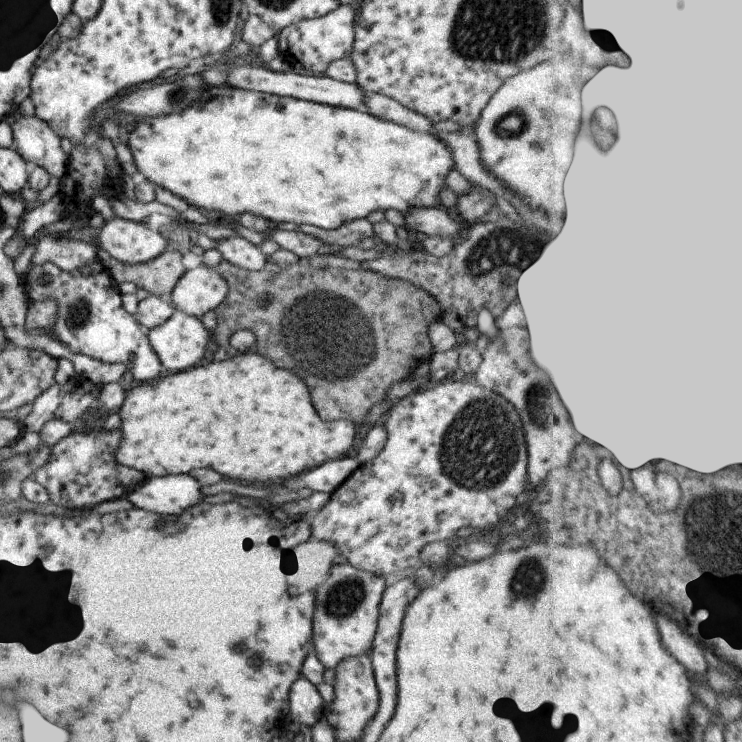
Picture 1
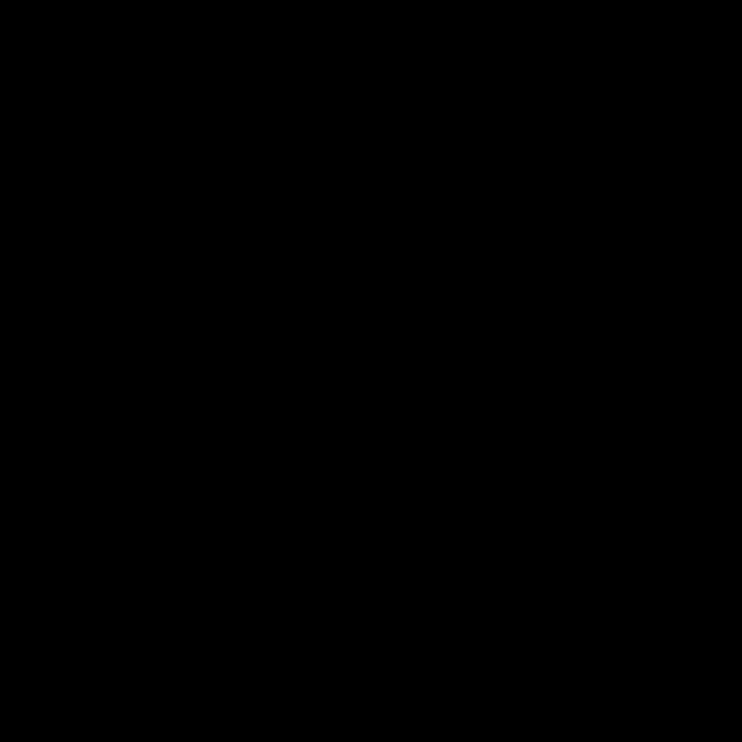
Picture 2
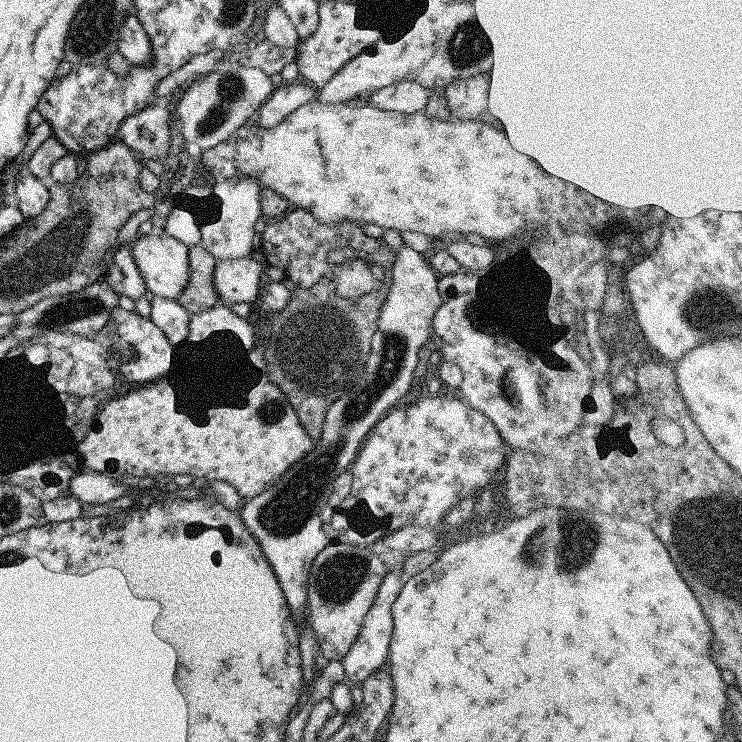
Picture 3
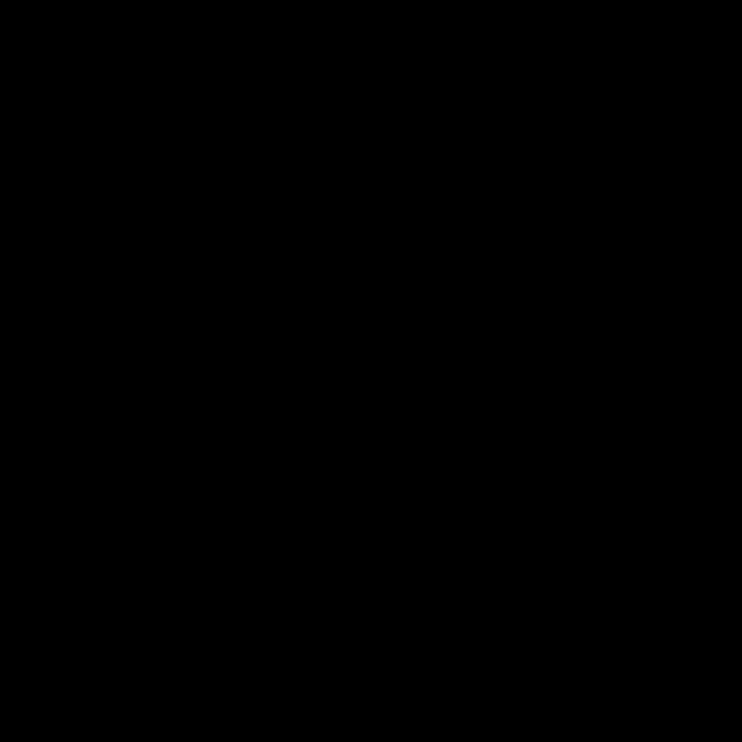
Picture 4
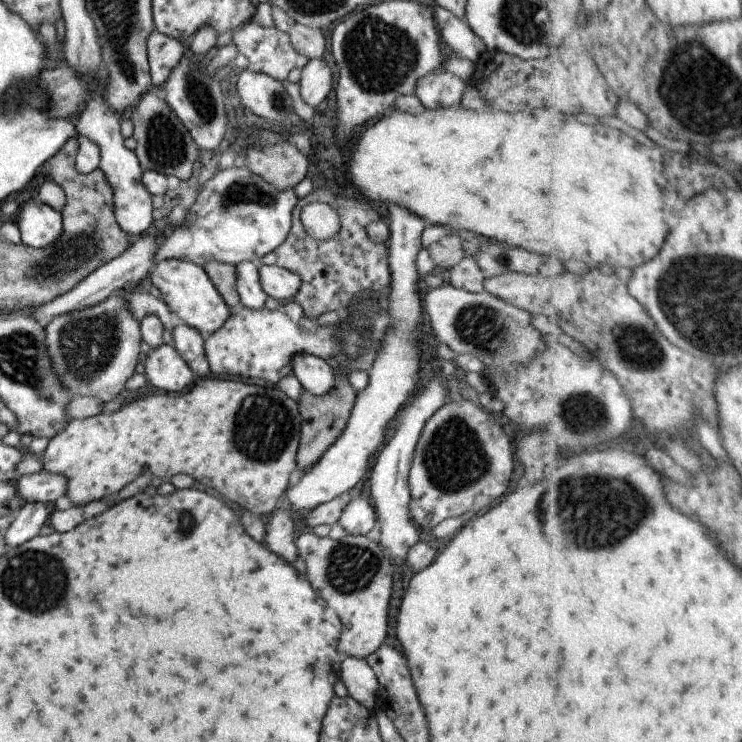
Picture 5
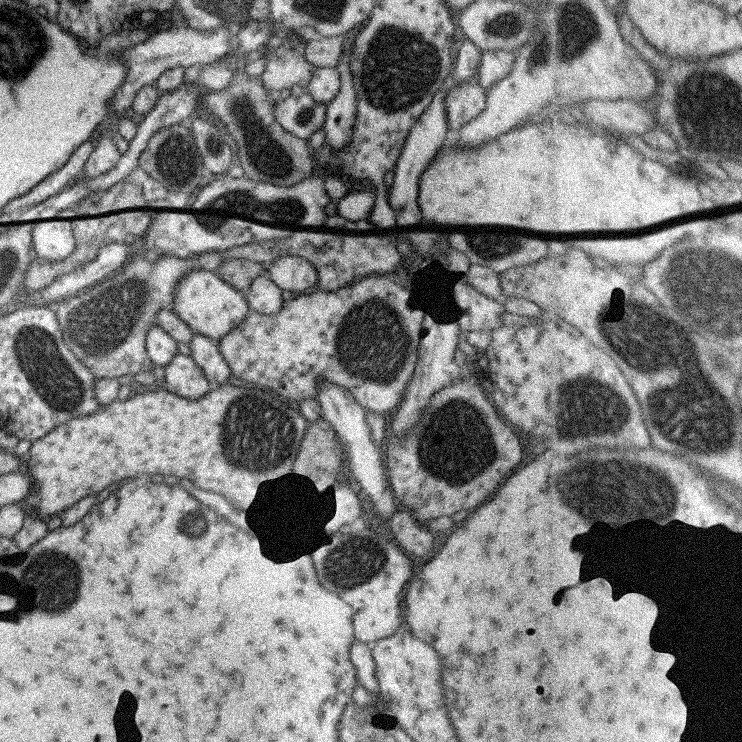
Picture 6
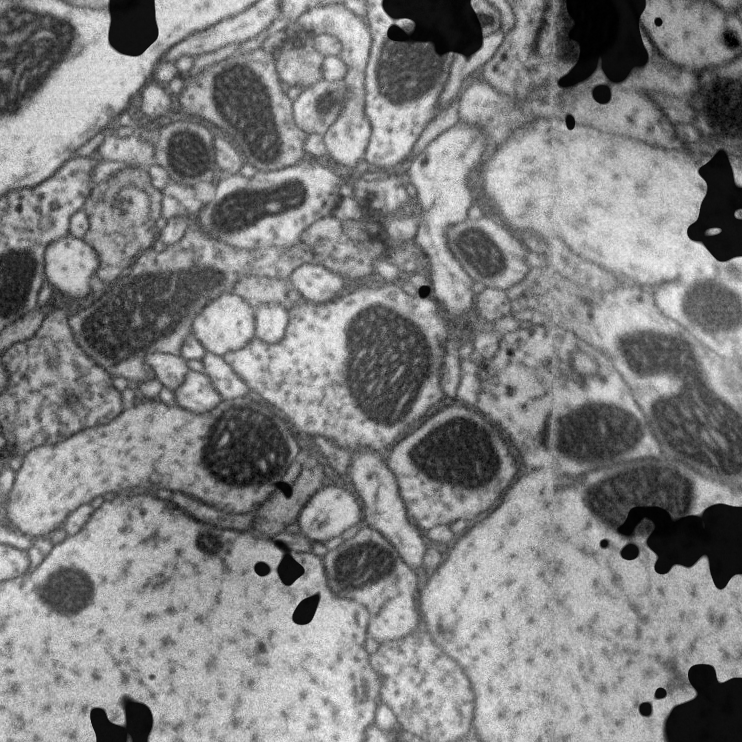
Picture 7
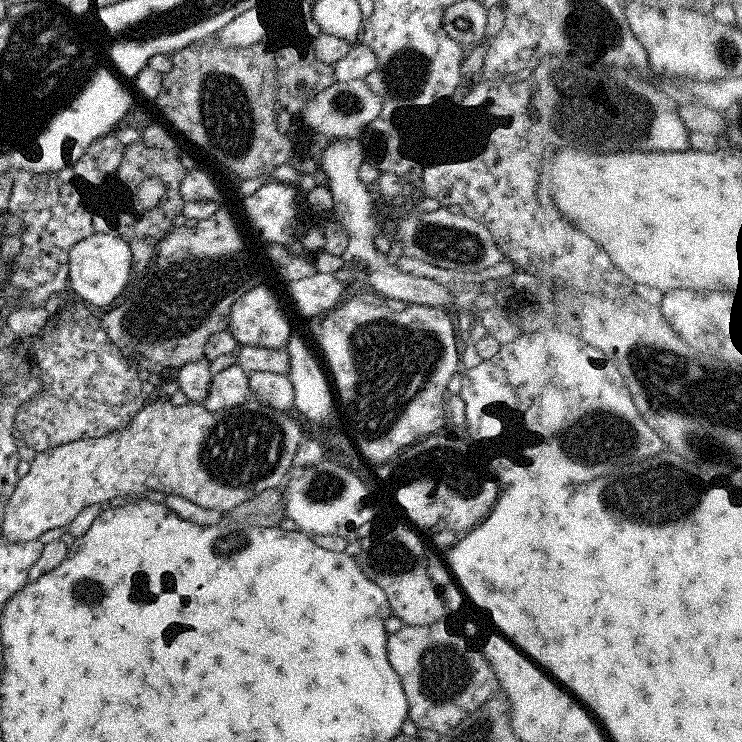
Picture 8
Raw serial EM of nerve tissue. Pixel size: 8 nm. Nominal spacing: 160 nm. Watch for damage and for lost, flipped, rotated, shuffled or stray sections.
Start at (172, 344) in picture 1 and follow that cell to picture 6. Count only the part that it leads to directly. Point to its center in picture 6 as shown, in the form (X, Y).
(367, 336)

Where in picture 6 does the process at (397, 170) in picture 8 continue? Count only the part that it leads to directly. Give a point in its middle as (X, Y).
(401, 58)

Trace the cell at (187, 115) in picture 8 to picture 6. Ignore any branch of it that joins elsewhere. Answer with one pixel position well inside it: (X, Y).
(268, 155)

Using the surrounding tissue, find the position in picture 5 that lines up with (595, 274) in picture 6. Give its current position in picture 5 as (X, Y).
(596, 288)

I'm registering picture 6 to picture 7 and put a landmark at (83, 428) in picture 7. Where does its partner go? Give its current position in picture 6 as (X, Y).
(83, 420)

